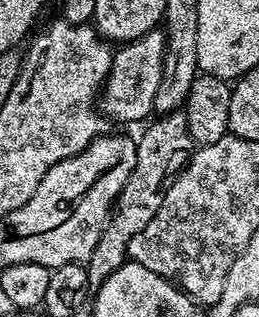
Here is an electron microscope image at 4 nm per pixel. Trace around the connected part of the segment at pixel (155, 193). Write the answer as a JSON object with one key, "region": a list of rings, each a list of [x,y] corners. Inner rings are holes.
{"region":[[[162,113],[158,120],[143,133],[137,136],[136,160],[124,189],[118,195],[101,239],[97,243],[93,255],[86,262],[87,281],[89,290],[95,291],[122,265],[127,262],[127,247],[136,234],[142,233],[148,222],[159,211],[163,203],[164,190],[167,183],[173,180],[180,168],[189,163],[196,144],[190,136],[186,116],[182,113]]]}

